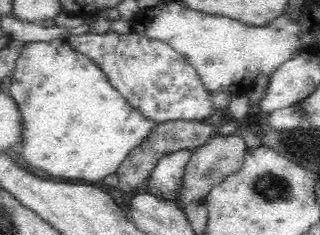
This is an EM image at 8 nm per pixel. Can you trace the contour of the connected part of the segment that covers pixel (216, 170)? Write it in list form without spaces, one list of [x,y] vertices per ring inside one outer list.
[[[238,130],[231,135],[221,135],[215,132],[207,143],[195,148],[186,165],[186,172],[183,177],[183,191],[181,191],[181,199],[179,199],[181,206],[203,200],[215,184],[221,183],[224,179],[227,179],[228,175],[239,171],[247,150],[245,137]]]

